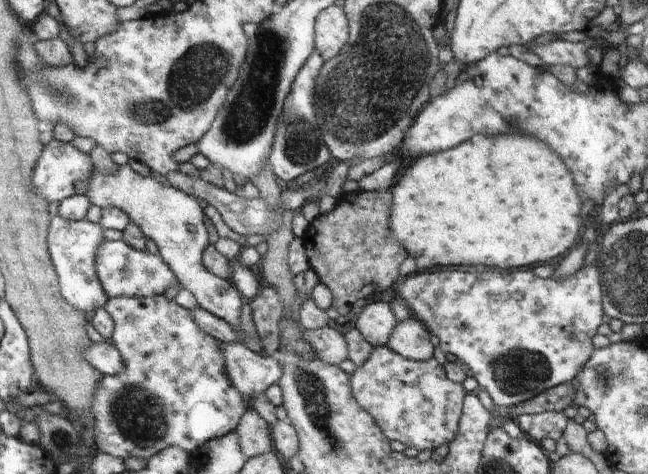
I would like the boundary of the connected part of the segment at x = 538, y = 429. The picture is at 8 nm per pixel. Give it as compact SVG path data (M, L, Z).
M546 411L538 414L518 416L514 421L521 428L524 436L530 436L539 443L544 438L552 438L554 442L562 438L564 426L568 426L562 411Z

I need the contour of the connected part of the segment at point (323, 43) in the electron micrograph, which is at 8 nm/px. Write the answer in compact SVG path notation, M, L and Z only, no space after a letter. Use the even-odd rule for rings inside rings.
M326 7L316 22L316 50L325 60L334 58L349 40L349 20L342 7Z

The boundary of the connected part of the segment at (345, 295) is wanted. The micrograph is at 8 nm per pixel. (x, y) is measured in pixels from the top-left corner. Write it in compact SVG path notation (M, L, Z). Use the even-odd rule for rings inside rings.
M390 189L344 192L337 199L334 210L328 214L320 213L309 222L302 236L310 268L316 272L320 282L331 290L331 306L340 315L349 314L362 286L374 284L376 290L385 290L398 278L400 262L408 254L390 230L390 210Z

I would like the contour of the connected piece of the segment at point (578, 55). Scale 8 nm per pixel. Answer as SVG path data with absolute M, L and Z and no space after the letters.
M557 39L548 44L530 44L529 50L542 59L544 65L562 64L578 68L589 65L588 50L593 45L588 42L569 42Z

